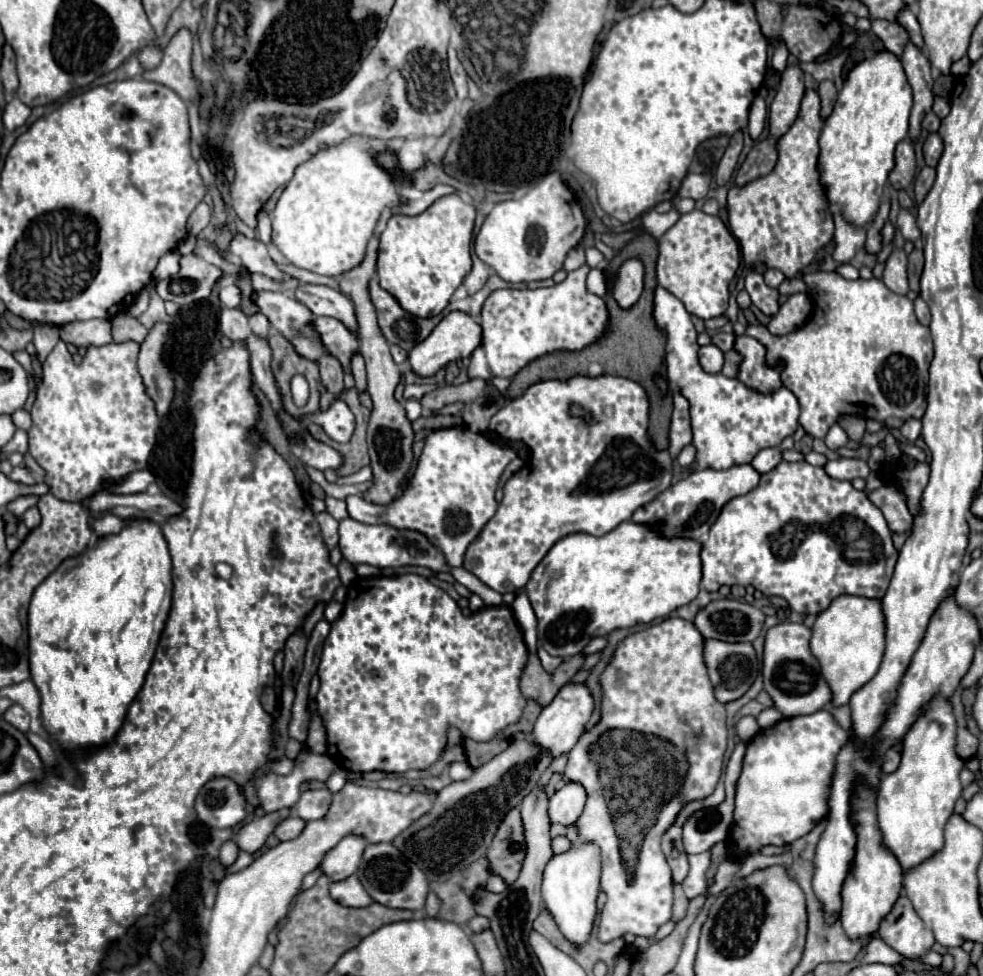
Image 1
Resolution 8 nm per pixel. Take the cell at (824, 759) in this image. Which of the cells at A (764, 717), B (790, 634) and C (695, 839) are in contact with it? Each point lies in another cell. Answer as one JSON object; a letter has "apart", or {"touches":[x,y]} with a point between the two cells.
{"A":{"touches":[772,725]},"B":{"touches":[805,714]},"C":{"touches":[734,789]}}

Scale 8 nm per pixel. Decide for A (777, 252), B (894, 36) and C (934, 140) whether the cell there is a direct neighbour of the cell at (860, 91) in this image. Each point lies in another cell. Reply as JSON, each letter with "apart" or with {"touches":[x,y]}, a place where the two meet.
{"A":{"touches":[819,168]},"B":{"touches":[893,52]},"C":"apart"}

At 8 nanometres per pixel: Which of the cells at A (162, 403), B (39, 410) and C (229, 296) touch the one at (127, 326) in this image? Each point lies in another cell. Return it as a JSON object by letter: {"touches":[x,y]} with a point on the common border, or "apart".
{"A":{"touches":[145,338]},"B":{"touches":[126,341]},"C":"apart"}

